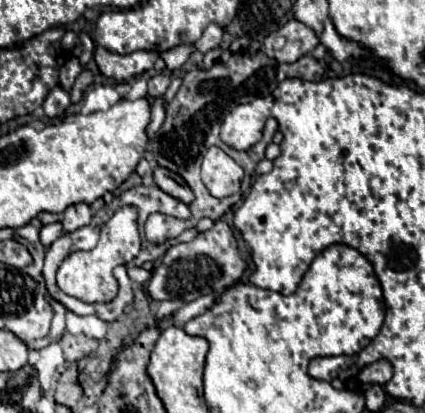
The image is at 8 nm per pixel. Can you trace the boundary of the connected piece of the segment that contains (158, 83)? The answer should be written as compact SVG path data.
M153 75L151 79L149 79L149 97L161 97L165 91L167 91L167 87L169 87L169 83L171 83L171 79L167 77L167 75Z

